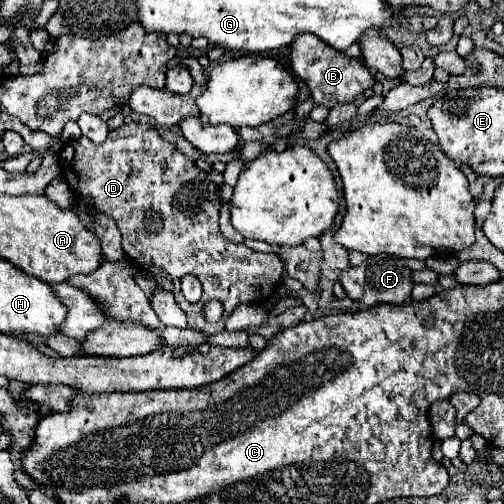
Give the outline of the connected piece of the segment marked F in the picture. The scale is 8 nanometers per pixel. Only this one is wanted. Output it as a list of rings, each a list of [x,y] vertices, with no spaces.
[[[376,254],[370,256],[360,266],[352,266],[340,274],[340,284],[348,298],[358,300],[364,306],[376,306],[376,304],[404,304],[410,298],[412,292],[412,270],[406,266],[404,258],[388,256],[388,254]]]

